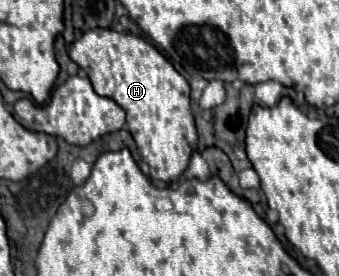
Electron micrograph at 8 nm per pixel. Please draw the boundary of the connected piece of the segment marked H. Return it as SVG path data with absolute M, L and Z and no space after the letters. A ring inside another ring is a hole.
M88 30L68 46L70 58L86 72L98 96L112 98L126 112L126 126L150 166L150 178L178 182L190 156L198 150L198 134L190 112L190 86L174 66L146 40L114 30Z

